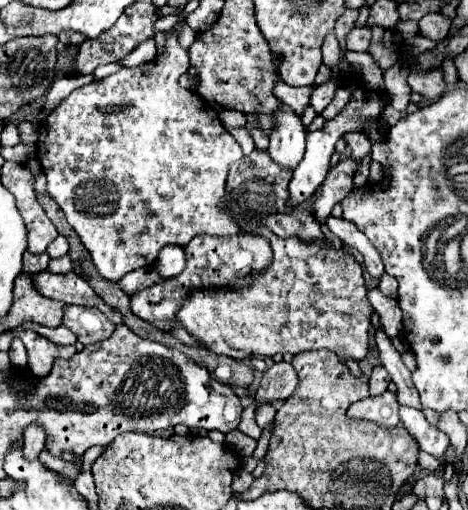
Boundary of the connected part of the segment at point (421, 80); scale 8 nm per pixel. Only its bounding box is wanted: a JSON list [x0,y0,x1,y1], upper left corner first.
[407,70,447,100]

